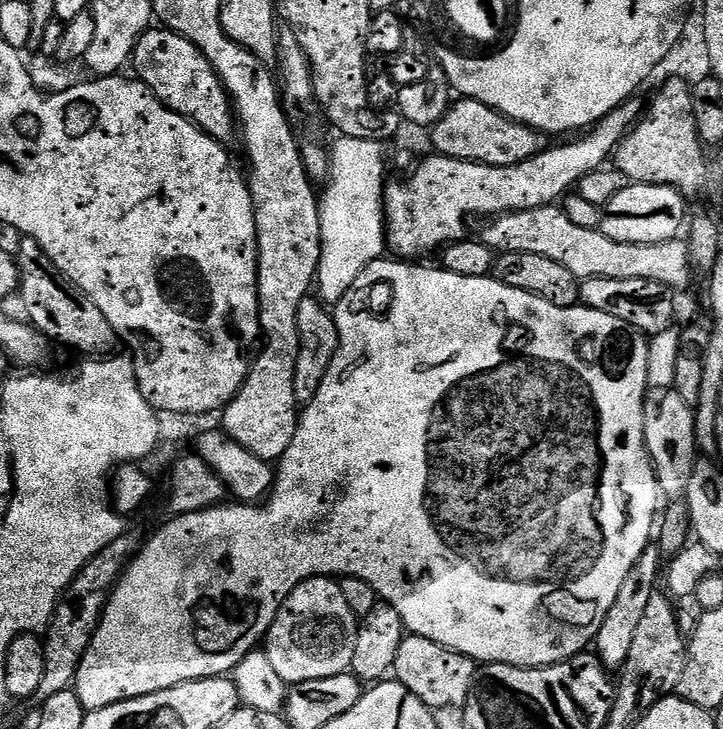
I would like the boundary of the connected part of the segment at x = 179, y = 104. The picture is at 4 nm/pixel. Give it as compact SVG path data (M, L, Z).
M153 27L140 36L136 49L132 51L130 64L133 69L136 67L135 75L138 79L171 112L186 118L191 124L202 129L207 136L228 142L232 135L237 135L238 121L224 83L220 81L207 58L200 53L198 46L194 46L186 38L163 27Z

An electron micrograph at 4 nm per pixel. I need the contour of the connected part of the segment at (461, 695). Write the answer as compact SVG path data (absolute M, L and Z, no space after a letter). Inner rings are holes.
M411 634L405 635L402 646L398 646L398 658L394 658L392 667L394 678L427 708L433 710L459 709L463 706L472 692L472 685L476 683L477 671L477 661L471 660L469 656L458 654L430 638Z

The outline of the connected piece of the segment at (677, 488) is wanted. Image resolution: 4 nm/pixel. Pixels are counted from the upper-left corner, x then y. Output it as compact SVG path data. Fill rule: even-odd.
M675 390L657 391L645 399L644 441L648 447L648 457L652 459L652 468L656 471L656 481L659 482L660 491L665 497L683 497L690 482L690 474L698 459L695 421L693 405L682 402Z

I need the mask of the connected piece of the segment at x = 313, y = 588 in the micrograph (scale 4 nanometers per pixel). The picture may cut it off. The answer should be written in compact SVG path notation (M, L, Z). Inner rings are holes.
M311 576L289 594L270 626L266 637L270 666L289 686L348 672L354 658L357 627L358 618L346 603L339 583L326 576Z

